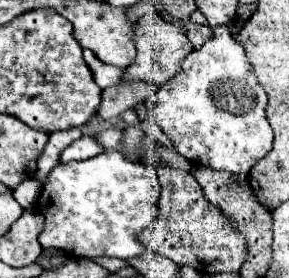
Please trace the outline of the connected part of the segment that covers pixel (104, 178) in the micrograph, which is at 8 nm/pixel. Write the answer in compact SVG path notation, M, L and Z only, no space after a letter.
M102 152L96 158L56 166L42 188L38 212L44 216L40 246L60 248L72 256L134 258L146 248L136 234L158 216L160 182L144 162L128 162L118 152Z

